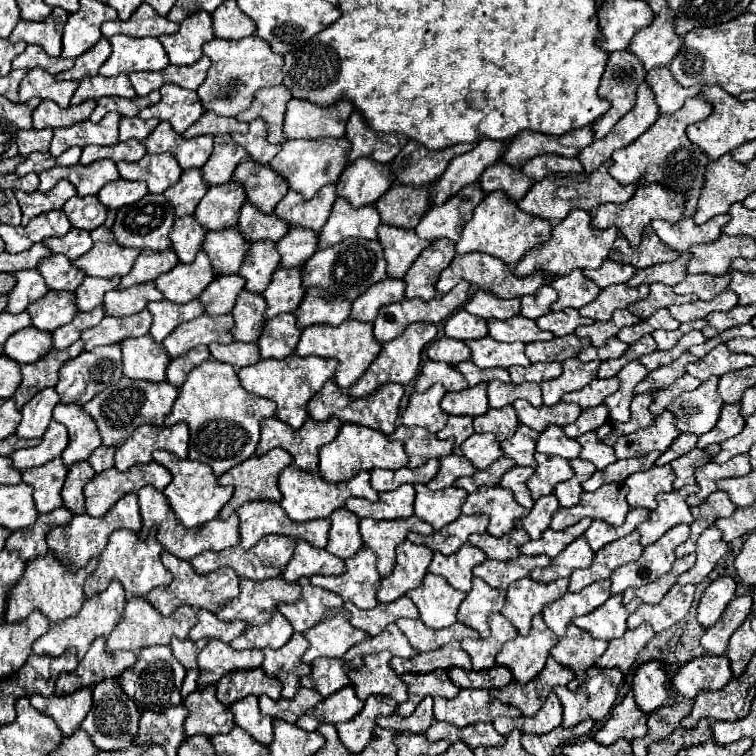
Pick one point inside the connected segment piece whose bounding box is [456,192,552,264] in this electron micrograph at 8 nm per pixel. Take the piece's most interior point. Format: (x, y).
(499, 228)

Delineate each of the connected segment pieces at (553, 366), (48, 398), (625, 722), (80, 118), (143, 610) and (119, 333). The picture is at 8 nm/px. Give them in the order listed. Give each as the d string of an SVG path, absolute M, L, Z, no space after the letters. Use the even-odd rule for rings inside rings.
M538 362L530 364L528 368L522 366L510 366L508 368L512 376L512 384L522 384L522 382L542 382L542 380L552 380L562 374L562 364L560 362Z
M44 388L44 392L38 392L34 398L30 398L30 402L26 402L22 408L22 422L16 430L16 436L42 438L58 402L58 392L54 388Z
M628 692L624 696L624 700L614 706L610 718L596 732L594 740L604 746L610 746L610 744L614 744L614 740L620 740L620 738L626 738L626 740L642 738L642 736L646 736L646 730L648 730L646 714L634 702L632 692Z
M42 100L42 104L32 112L34 128L60 128L60 126L72 126L76 122L84 122L90 118L92 110L96 108L96 100L86 100L78 106L70 108L58 108L58 104L50 100Z
M132 596L126 602L122 622L118 622L118 628L114 628L114 632L110 632L110 636L108 636L106 650L108 652L114 652L114 650L142 650L146 646L170 644L172 636L176 636L180 640L186 640L188 632L194 624L196 624L196 612L186 604L178 606L170 616L162 616L160 612L156 612L156 608L146 598Z
M144 308L138 314L132 316L106 316L98 326L86 330L82 334L82 340L86 342L86 350L92 350L96 346L106 346L106 344L116 344L122 342L124 338L136 338L136 336L144 336L150 330L152 324L152 316L150 312Z

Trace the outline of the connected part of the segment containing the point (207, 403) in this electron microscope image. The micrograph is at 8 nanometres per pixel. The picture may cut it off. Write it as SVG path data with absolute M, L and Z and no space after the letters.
M208 358L188 374L184 386L180 388L180 396L166 416L166 426L186 422L190 426L188 458L212 466L214 474L220 476L232 466L254 456L260 438L260 422L264 418L272 418L274 410L274 402L254 396L242 388L238 372L232 364Z

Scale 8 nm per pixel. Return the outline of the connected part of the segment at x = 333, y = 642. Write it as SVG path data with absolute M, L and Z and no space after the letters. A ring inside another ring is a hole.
M338 610L332 612L330 618L320 620L318 626L308 628L304 632L304 638L310 642L308 650L304 652L302 660L306 664L310 664L312 660L326 656L326 658L340 658L342 654L346 654L348 648L352 648L354 644L358 644L360 640L364 640L368 634L354 628L348 622L348 614Z

